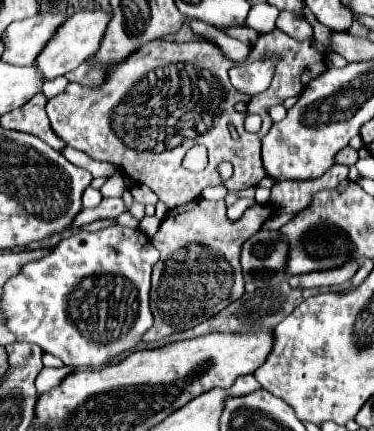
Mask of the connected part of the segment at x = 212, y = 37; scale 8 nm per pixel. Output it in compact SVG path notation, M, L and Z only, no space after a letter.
M191 20L189 26L191 26L191 30L193 30L195 36L201 36L203 40L215 44L223 52L223 56L227 56L235 64L243 64L249 58L251 46L249 44L243 44L243 42L231 38L231 36L227 36L223 30L217 30L213 26L207 26L205 22L199 22L199 20Z

